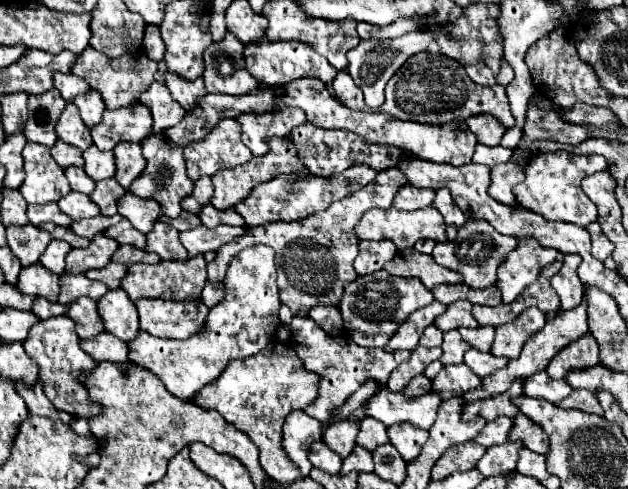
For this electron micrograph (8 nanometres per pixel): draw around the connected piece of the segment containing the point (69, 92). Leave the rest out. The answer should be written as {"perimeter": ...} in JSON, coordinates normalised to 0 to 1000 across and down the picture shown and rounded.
{"perimeter":[[[86,147],[83,168],[86,168],[86,180],[96,188],[96,196],[99,196],[105,209],[115,209],[118,196],[124,196],[124,188],[137,188],[137,180],[143,180],[143,176],[137,172],[137,164],[131,164],[127,155],[118,155],[115,147],[111,147],[111,151]]]}

